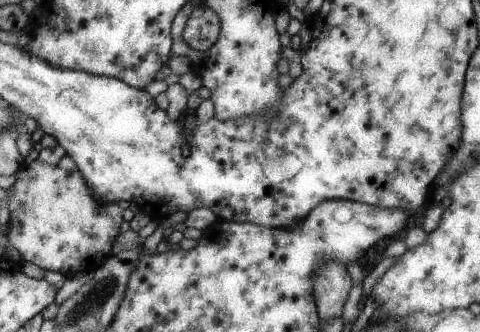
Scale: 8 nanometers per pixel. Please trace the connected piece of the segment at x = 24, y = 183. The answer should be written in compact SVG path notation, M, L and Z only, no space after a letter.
M64 154L55 164L40 162L31 156L24 161L16 172L16 181L8 189L10 198L7 200L10 211L7 239L21 254L21 259L32 262L45 271L54 271L65 277L81 272L92 272L104 264L104 258L112 254L112 244L120 234L122 224L122 208L116 201L103 203L96 199L88 180L85 180L80 168L70 155Z

